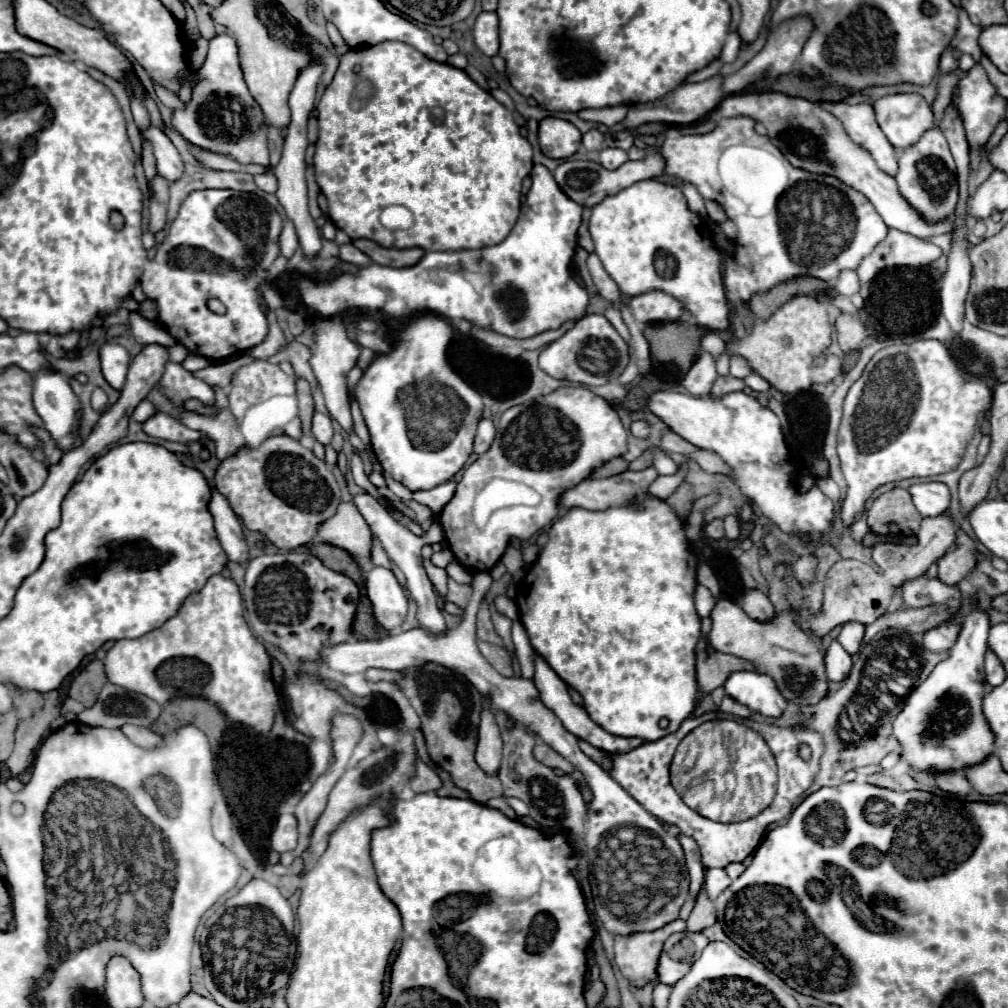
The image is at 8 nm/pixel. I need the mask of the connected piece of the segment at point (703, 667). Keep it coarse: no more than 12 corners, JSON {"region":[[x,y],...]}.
{"region":[[698,653],[696,679],[702,693],[724,685],[734,671],[754,667],[726,653]]}

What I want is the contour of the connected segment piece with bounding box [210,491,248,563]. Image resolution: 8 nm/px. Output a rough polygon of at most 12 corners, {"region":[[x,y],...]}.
{"region":[[212,491],[214,517],[228,561],[246,563],[242,523],[226,497]]}

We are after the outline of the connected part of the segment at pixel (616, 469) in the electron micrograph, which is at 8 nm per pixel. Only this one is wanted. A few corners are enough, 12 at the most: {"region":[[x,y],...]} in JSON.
{"region":[[622,457],[608,461],[590,477],[612,477],[628,469],[628,461]]}

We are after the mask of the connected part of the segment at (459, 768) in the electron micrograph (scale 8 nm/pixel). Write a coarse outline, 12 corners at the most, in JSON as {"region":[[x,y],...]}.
{"region":[[438,663],[394,685],[430,759],[476,803],[502,795],[474,761],[482,695]]}

